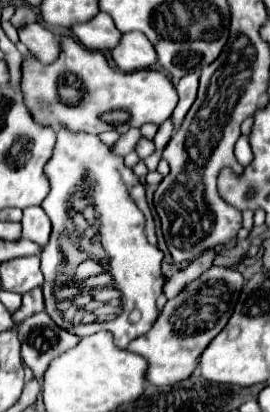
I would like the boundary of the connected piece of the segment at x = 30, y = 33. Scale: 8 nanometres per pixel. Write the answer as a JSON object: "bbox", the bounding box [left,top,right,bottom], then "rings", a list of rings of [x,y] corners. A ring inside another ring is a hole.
{"bbox":[18,23,60,65],"rings":[[[30,23],[24,29],[20,29],[18,35],[20,35],[20,41],[30,49],[30,53],[36,55],[36,59],[40,59],[40,63],[44,65],[52,63],[60,53],[58,37],[52,31],[48,31],[44,25]]]}

